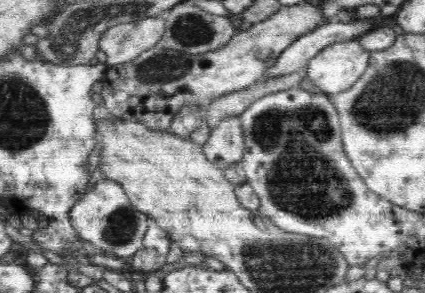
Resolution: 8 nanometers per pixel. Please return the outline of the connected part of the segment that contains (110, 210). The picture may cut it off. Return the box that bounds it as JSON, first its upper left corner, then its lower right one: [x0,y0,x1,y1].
[69,181,149,261]

